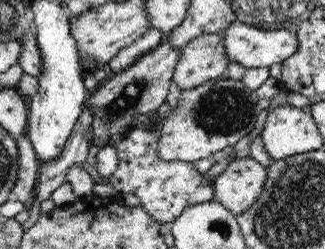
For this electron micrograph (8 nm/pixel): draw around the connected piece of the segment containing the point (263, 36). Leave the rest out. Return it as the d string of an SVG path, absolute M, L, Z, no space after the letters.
M231 22L225 30L221 30L225 41L225 51L229 57L229 63L236 62L247 69L270 67L272 64L281 64L297 50L297 35L289 29L260 29L239 22Z

